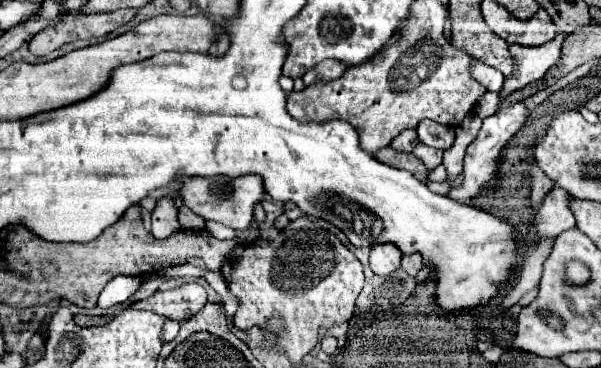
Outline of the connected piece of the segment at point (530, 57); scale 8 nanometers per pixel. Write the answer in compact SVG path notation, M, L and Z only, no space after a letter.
M558 34L552 42L546 42L542 46L512 44L508 48L508 52L514 58L514 72L504 80L500 96L504 98L510 92L520 90L534 80L540 80L546 74L546 70L558 62L562 40L564 40L564 36Z

